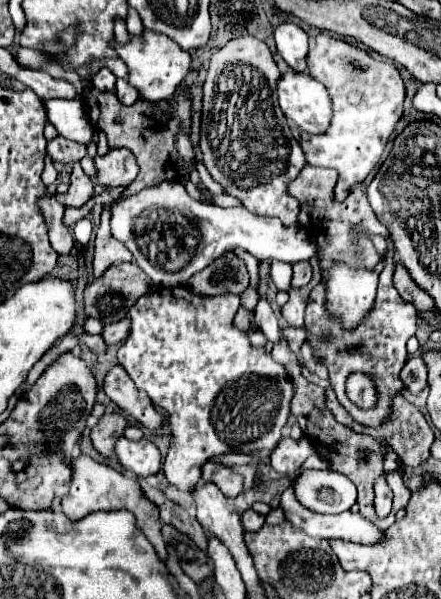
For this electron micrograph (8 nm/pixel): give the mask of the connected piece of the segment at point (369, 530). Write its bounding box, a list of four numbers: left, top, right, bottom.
[280,485,384,545]

